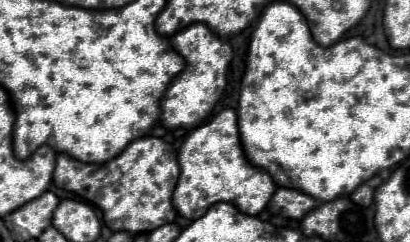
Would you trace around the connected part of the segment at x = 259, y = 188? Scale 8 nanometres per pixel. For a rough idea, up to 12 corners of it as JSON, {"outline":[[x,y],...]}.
{"outline":[[235,110],[179,150],[173,206],[201,218],[231,202],[259,214],[277,184],[249,164]]}

